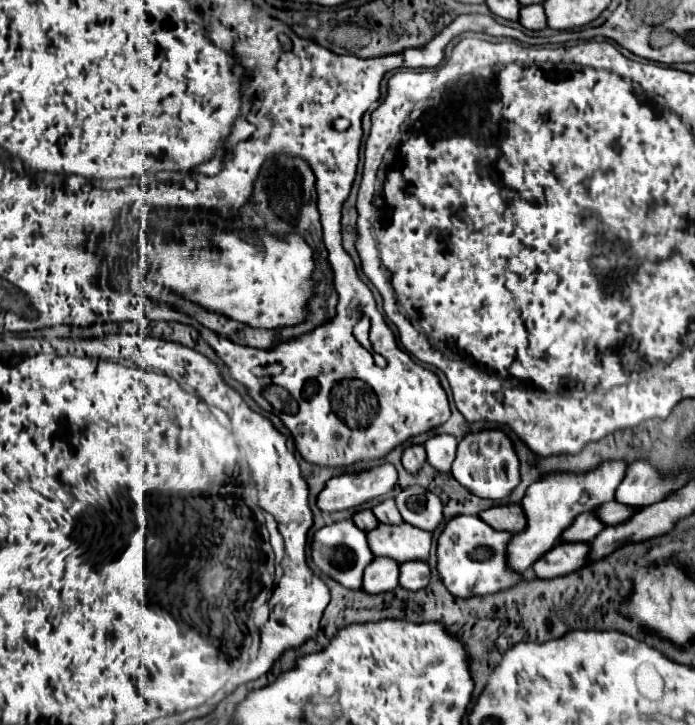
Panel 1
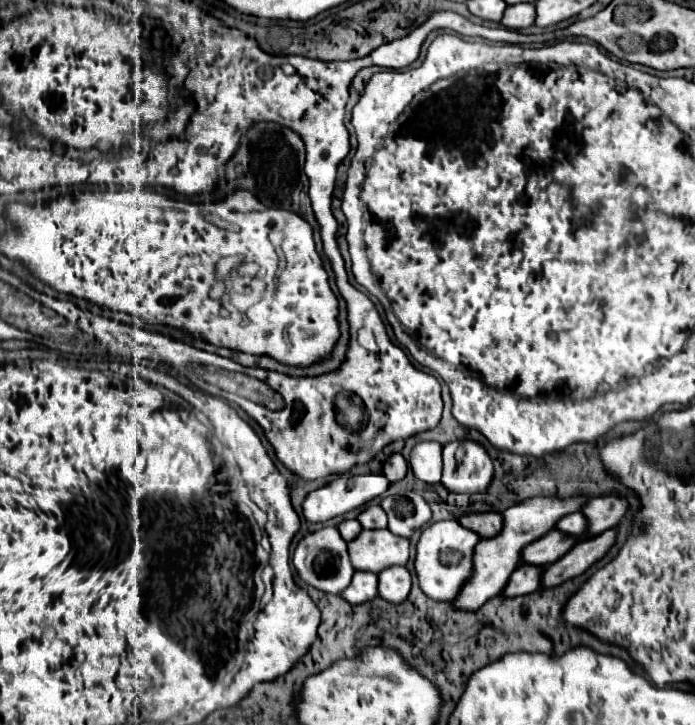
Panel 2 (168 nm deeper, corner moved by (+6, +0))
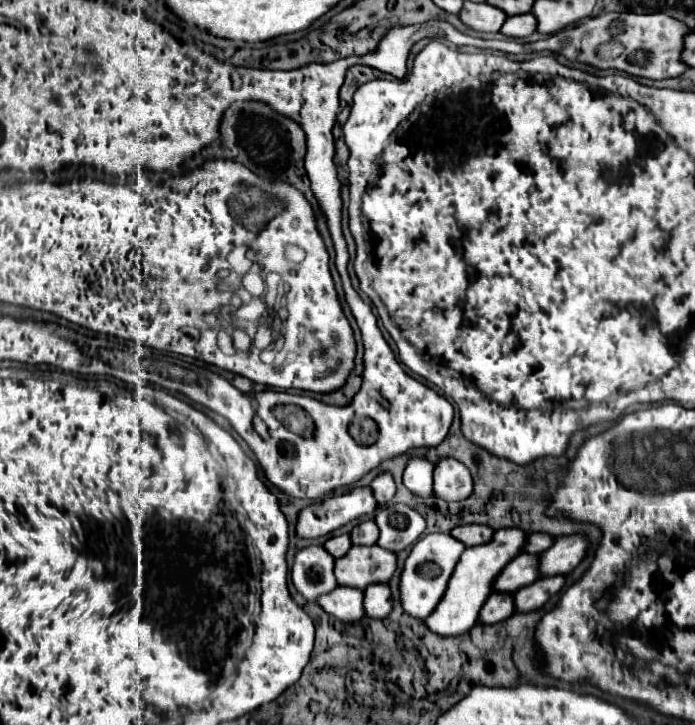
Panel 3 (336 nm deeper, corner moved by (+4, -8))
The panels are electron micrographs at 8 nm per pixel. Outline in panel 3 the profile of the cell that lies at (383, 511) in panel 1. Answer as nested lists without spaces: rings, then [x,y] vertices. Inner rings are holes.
[[[373,520],[361,522],[349,532],[349,536],[353,546],[373,546],[377,542],[377,524]]]

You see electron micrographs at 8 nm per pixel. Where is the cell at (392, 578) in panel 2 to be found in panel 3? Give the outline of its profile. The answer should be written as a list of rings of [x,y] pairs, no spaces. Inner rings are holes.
[[[373,584],[363,592],[363,612],[369,618],[385,618],[391,612],[391,592],[387,584]]]

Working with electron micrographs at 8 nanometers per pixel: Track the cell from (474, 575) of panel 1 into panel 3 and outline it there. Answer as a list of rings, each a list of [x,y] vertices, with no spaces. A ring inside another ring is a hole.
[[[427,534],[415,542],[403,564],[403,572],[399,578],[399,600],[403,612],[421,620],[429,616],[429,612],[433,612],[433,608],[439,604],[441,596],[445,594],[449,576],[453,574],[453,568],[463,550],[465,546],[459,540],[453,540],[449,534]]]

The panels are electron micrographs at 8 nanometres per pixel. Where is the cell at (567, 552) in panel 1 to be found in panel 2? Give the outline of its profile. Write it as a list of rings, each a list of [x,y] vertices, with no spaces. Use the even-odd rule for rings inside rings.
[[[521,564],[513,574],[511,580],[507,582],[507,588],[503,590],[505,596],[523,596],[523,594],[531,594],[537,592],[541,588],[541,578],[543,578],[543,570],[541,566],[535,564]]]

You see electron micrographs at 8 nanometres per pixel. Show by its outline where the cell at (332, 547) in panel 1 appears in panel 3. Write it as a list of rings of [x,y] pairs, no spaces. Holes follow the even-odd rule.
[[[313,544],[297,552],[293,568],[291,568],[291,582],[297,592],[313,602],[317,596],[331,592],[337,588],[337,580],[333,576],[335,558],[325,552],[323,546]]]

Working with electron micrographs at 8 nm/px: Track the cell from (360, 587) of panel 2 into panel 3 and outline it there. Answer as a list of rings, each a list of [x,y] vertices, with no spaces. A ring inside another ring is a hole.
[[[339,586],[333,592],[319,596],[317,604],[333,618],[337,618],[343,624],[353,624],[359,622],[365,614],[361,610],[361,600],[363,592],[357,592],[357,588],[345,588]]]

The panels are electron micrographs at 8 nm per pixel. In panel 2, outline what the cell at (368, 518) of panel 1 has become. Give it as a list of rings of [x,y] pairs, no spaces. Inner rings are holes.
[[[345,520],[345,522],[339,524],[339,532],[341,532],[341,536],[345,536],[347,542],[351,542],[355,536],[359,536],[361,530],[363,528],[361,528],[359,520]]]

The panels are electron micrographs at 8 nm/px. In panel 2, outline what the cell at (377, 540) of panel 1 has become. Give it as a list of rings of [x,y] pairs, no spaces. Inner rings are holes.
[[[363,530],[349,542],[351,562],[355,570],[367,570],[379,574],[383,568],[401,564],[405,566],[411,556],[411,544],[407,538],[393,534],[391,530]]]

